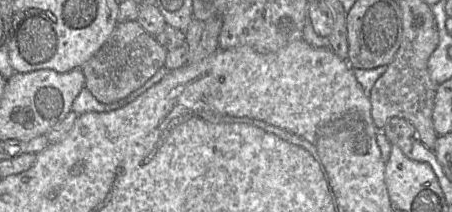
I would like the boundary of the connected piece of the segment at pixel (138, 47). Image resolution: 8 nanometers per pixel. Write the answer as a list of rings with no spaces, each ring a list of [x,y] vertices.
[[[136,21],[118,23],[100,49],[82,66],[85,87],[101,103],[127,97],[164,66],[167,50]]]

